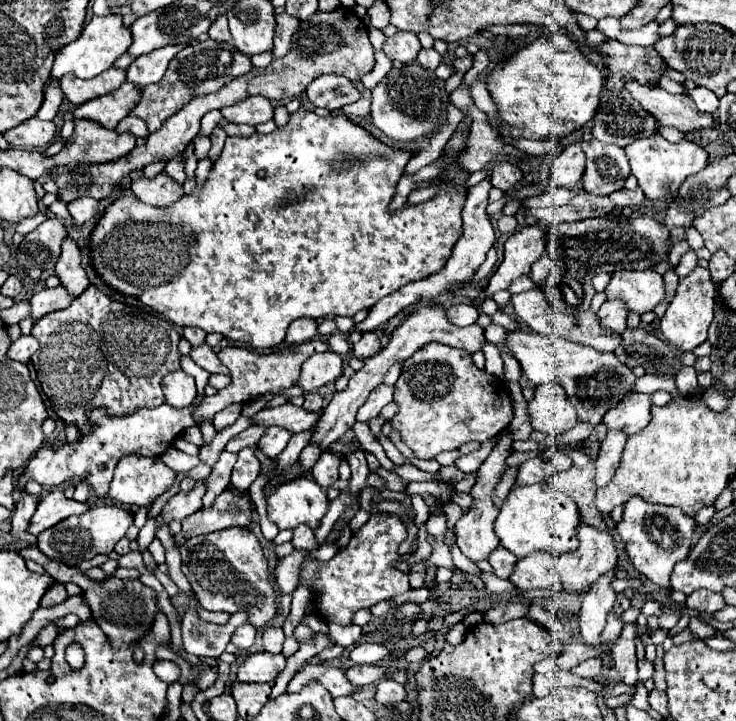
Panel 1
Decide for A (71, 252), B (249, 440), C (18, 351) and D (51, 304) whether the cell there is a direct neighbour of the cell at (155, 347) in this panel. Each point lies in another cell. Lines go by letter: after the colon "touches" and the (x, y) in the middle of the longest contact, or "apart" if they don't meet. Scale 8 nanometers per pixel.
A: touches (83, 291)
B: apart
C: touches (38, 345)
D: touches (55, 310)

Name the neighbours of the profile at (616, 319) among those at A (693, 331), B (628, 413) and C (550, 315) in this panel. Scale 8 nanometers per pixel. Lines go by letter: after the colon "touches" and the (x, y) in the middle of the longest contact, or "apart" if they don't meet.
A: apart
B: apart
C: touches (605, 327)

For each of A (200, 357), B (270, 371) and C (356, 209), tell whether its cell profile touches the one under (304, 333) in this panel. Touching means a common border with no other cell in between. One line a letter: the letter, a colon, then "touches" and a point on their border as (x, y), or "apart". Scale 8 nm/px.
A: apart
B: touches (302, 342)
C: touches (295, 320)

